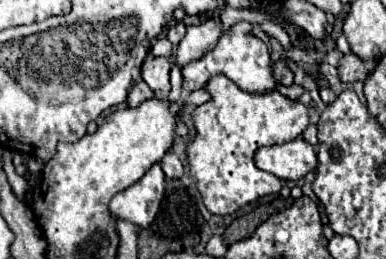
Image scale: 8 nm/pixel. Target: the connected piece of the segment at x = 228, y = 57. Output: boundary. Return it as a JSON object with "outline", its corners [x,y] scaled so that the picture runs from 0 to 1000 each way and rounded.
{"outline":[[[622,85],[611,100],[601,100],[560,170],[560,185],[549,201],[539,201],[534,216],[523,216],[518,232],[487,247],[472,263],[472,340],[477,355],[497,355],[513,347],[534,324],[539,293],[549,293],[549,278],[580,278],[601,317],[622,324],[622,340],[632,340],[637,355],[694,355],[694,340],[715,340],[710,293],[699,278],[699,208],[694,185],[679,154],[658,147],[642,131],[648,93],[642,85]]]}

